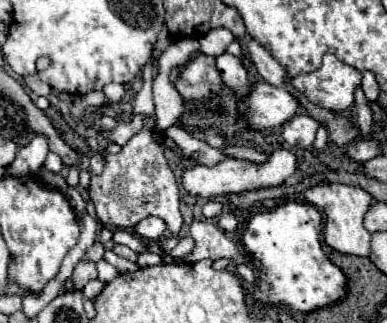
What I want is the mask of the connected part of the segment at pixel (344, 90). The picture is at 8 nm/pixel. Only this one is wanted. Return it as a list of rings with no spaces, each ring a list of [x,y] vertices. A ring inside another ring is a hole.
[[[325,53],[317,71],[301,73],[291,79],[291,85],[311,103],[337,113],[353,105],[353,91],[359,83],[361,71],[341,63],[333,53]]]

